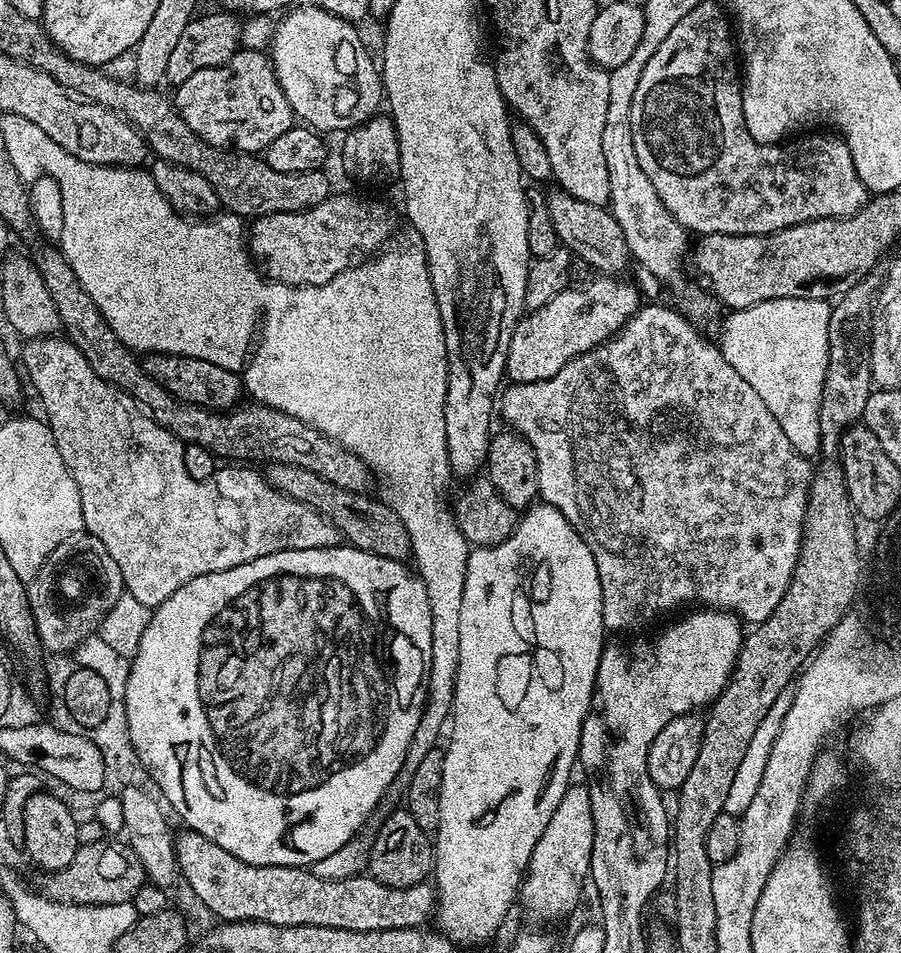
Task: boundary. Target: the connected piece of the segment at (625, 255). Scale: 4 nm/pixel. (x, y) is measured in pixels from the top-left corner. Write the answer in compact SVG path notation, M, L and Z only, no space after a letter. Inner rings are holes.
M563 190L548 192L546 199L550 210L550 222L554 222L557 241L572 253L577 261L585 260L600 274L620 274L630 264L630 253L626 246L626 238L622 234L622 226L612 216L607 207L590 202L582 202L582 198L574 198Z

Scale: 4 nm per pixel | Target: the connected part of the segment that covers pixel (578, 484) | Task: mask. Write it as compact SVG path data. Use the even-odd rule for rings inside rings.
M660 304L641 307L616 335L562 366L554 378L525 384L509 383L498 400L499 415L504 415L508 423L505 425L511 431L519 432L536 452L539 499L558 509L583 538L586 546L590 546L590 554L594 554L598 578L602 582L604 627L609 633L636 628L683 604L731 612L741 621L748 623L749 620L749 625L761 624L770 618L778 602L782 602L800 558L800 540L804 537L804 514L808 510L813 461L809 457L799 456L794 446L790 446L782 426L778 426L778 418L770 414L766 402L758 398L754 386L750 386L750 382L746 382L746 378L742 378L742 374L738 374L730 362L726 362L719 347L715 343L707 344L696 329L699 327L683 311L673 308L663 308Z

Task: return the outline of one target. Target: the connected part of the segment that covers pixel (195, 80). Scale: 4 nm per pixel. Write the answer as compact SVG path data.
M244 48L226 61L222 66L214 66L206 70L198 70L198 74L190 74L186 82L175 89L174 103L181 118L210 146L245 154L260 154L286 130L294 127L294 117L290 102L286 102L286 94L282 94L282 86L272 69L271 59L263 51L255 48Z

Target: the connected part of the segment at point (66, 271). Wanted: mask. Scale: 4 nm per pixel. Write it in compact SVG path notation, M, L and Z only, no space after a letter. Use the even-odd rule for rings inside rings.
M44 246L34 253L36 269L46 282L46 290L50 290L50 298L54 298L54 306L58 306L58 318L63 335L71 340L78 350L94 366L94 374L108 384L121 388L128 396L133 396L137 404L151 416L158 426L170 430L176 439L184 444L206 446L218 458L228 462L256 462L264 460L268 464L293 464L302 470L310 470L318 474L326 482L338 486L342 490L367 493L370 473L360 456L334 442L326 434L306 426L306 422L298 422L290 414L282 410L274 410L266 404L248 402L231 410L213 410L197 404L187 404L171 396L154 378L144 373L137 353L110 330L106 318L94 306L94 298L82 290L82 282L78 282L78 274L70 270L70 262L66 262L64 253L56 246Z

